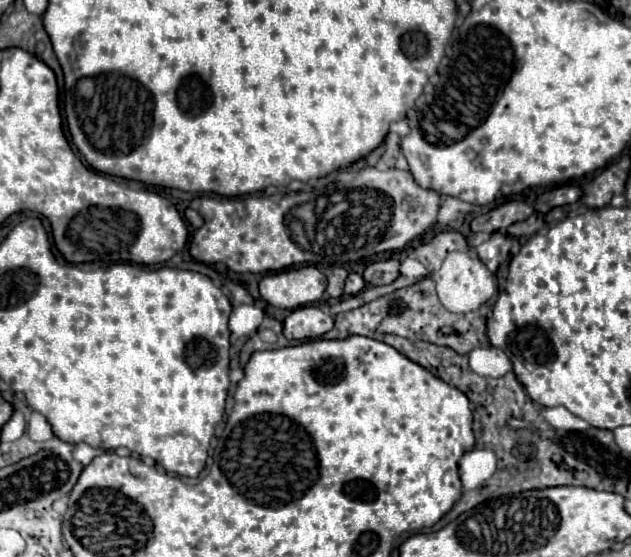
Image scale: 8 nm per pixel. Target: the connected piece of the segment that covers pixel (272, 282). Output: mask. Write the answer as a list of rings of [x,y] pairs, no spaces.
[[[302,266],[268,274],[260,280],[260,296],[276,306],[296,310],[322,298],[326,278],[317,266]]]

